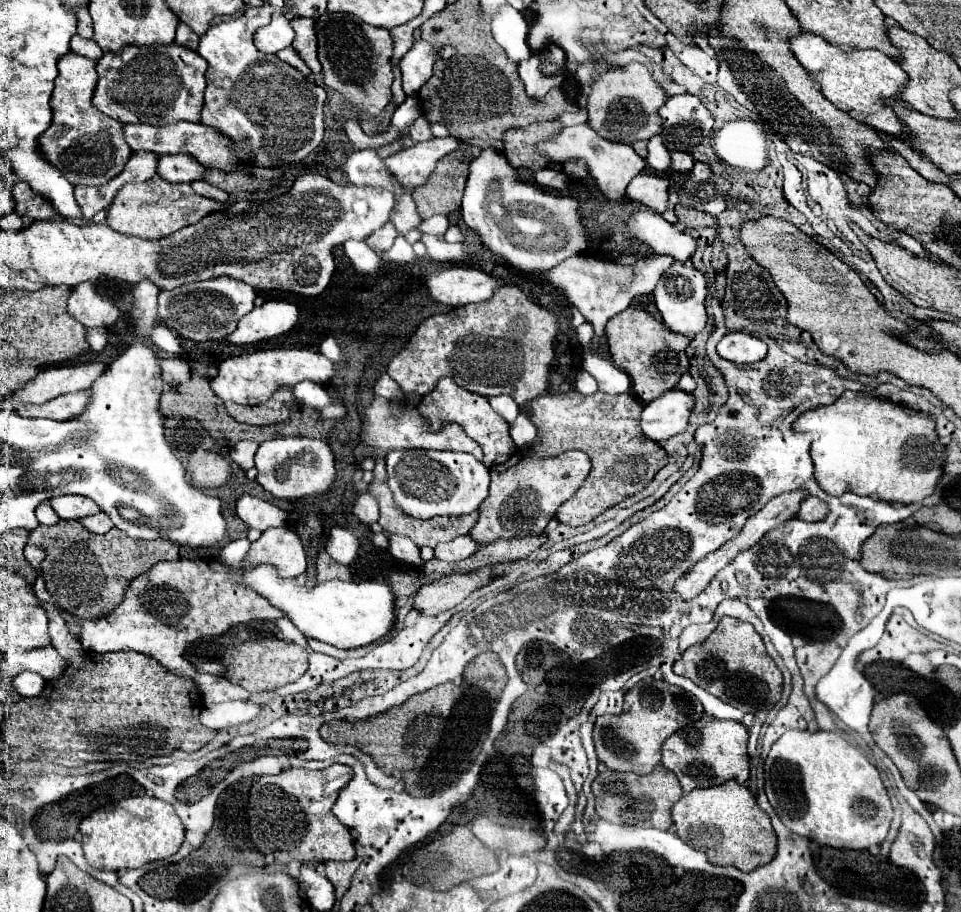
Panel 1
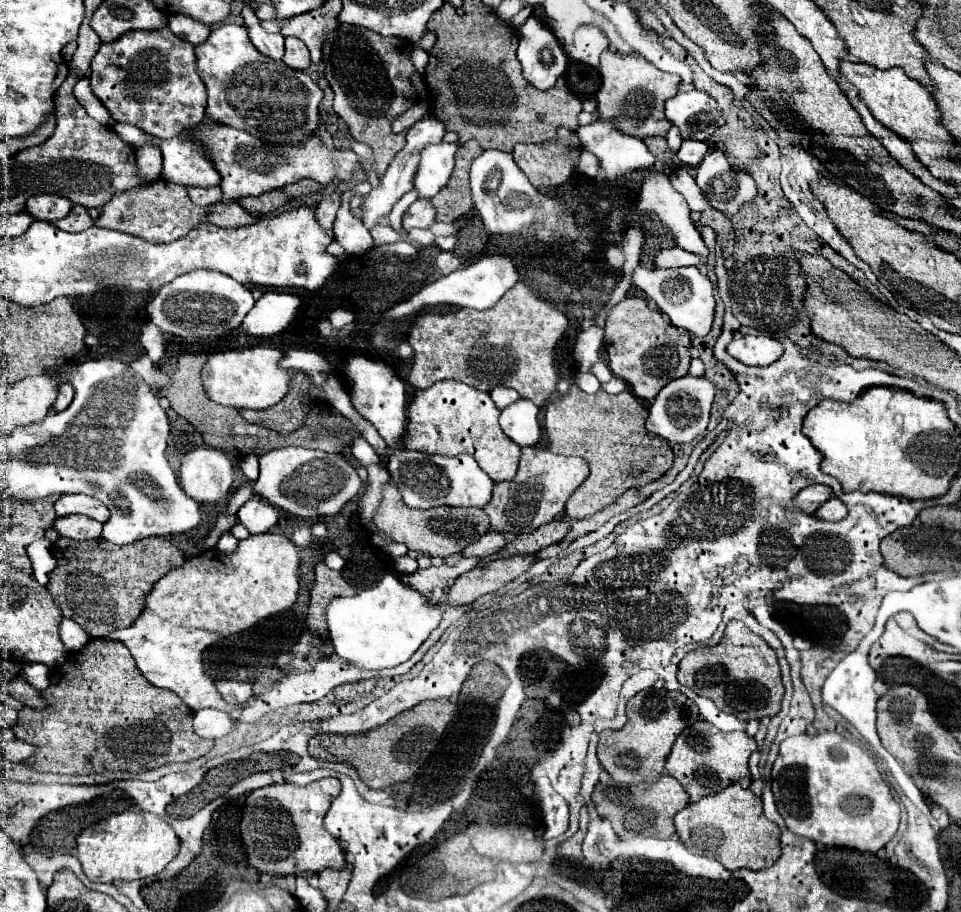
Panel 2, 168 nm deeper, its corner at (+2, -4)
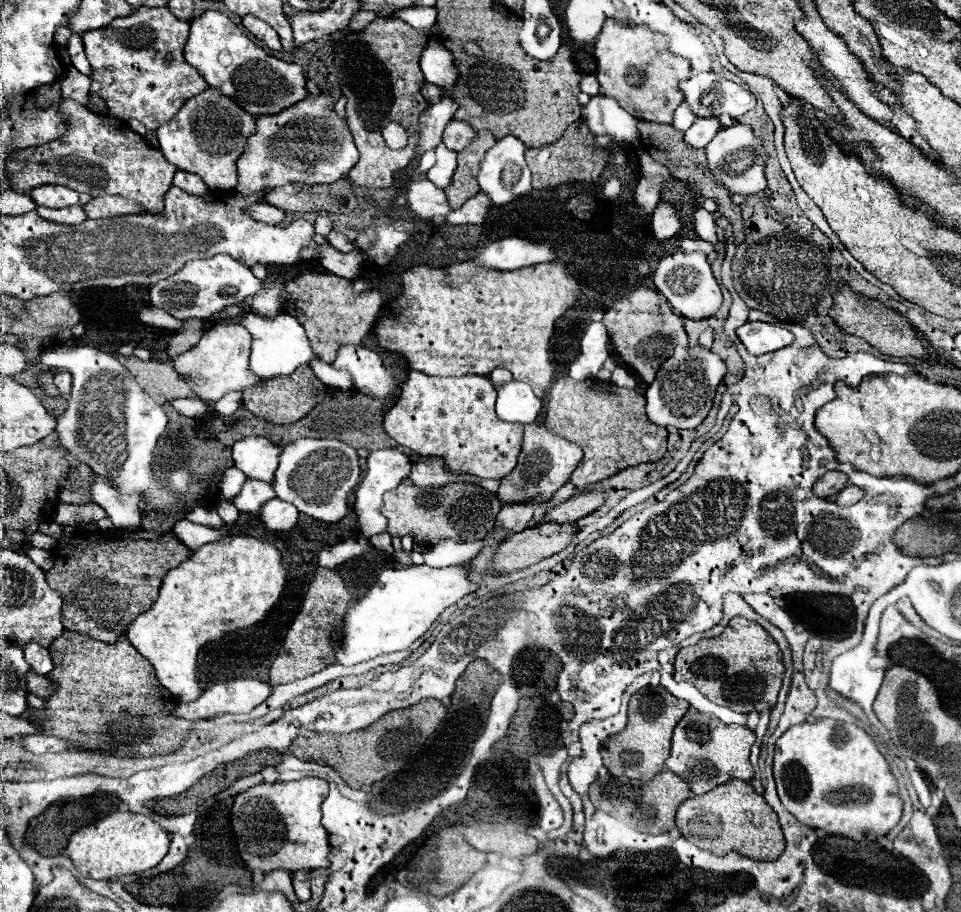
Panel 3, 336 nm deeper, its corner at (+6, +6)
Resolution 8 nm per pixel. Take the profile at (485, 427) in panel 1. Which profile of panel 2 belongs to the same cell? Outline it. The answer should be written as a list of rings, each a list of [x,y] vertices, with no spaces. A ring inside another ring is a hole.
[[[445,380],[433,384],[427,390],[415,392],[415,398],[407,410],[409,426],[401,442],[407,450],[425,454],[471,454],[493,482],[513,480],[519,466],[521,446],[503,434],[497,418],[499,410],[487,392],[475,390],[463,382]]]

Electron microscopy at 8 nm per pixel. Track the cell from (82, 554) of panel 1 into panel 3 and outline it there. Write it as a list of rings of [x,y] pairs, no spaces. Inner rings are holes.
[[[81,530],[73,536],[73,544],[57,544],[53,548],[53,568],[47,572],[47,582],[53,590],[63,596],[63,626],[65,630],[83,632],[101,642],[115,642],[117,636],[125,634],[127,624],[133,622],[141,612],[145,612],[157,598],[157,590],[161,586],[161,578],[173,566],[179,566],[183,560],[191,556],[191,550],[177,540],[173,534],[153,534],[153,532],[89,532]]]

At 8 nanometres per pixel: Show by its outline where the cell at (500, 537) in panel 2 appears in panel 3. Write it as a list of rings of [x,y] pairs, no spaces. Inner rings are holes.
[[[541,502],[503,506],[501,512],[497,514],[495,528],[507,530],[507,532],[521,532],[521,530],[529,528],[529,522],[531,522],[531,518],[533,518],[533,512],[535,512],[535,508],[537,508],[539,504],[541,504]]]

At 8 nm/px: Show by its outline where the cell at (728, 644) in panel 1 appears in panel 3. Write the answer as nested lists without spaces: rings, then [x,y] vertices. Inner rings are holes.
[[[735,616],[721,636],[701,640],[689,648],[681,648],[675,656],[673,678],[677,682],[691,682],[715,704],[749,714],[763,712],[777,704],[783,672],[781,650],[775,640],[757,622]]]

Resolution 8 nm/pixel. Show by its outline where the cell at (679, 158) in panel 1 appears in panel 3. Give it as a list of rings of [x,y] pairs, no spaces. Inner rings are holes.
[[[697,118],[693,122],[693,126],[689,130],[685,130],[683,140],[691,148],[705,148],[713,140],[713,136],[719,128],[721,128],[721,124],[717,118]]]

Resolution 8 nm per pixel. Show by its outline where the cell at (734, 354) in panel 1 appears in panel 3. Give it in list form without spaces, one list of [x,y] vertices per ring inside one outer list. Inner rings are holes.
[[[745,322],[737,328],[737,338],[743,342],[747,352],[755,356],[775,352],[793,342],[793,334],[789,330],[767,322]]]

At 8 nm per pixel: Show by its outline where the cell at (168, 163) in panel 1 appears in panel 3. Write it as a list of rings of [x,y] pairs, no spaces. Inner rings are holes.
[[[213,88],[187,100],[187,104],[165,126],[157,130],[163,156],[185,172],[199,174],[211,190],[231,190],[237,182],[235,162],[245,148],[249,132],[255,132],[255,118],[241,110],[231,98],[221,96]]]

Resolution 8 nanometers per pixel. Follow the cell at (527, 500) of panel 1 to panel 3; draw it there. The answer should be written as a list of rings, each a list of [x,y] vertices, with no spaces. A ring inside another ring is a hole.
[[[527,424],[523,432],[523,446],[515,470],[501,480],[497,498],[503,504],[519,504],[525,500],[549,500],[579,466],[583,452],[577,444],[551,434],[543,424]]]

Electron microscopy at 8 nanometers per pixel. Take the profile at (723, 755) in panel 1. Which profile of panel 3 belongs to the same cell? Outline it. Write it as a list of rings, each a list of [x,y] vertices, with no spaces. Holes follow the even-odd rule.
[[[689,710],[681,722],[675,726],[671,756],[667,758],[667,770],[681,776],[693,794],[705,794],[719,784],[725,784],[733,778],[749,782],[753,778],[753,768],[749,762],[749,750],[755,742],[755,732],[747,726],[729,726],[719,718]]]

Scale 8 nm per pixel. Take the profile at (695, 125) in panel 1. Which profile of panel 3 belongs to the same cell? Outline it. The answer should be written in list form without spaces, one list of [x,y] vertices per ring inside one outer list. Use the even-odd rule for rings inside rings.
[[[701,72],[681,82],[685,104],[697,118],[729,114],[737,118],[755,108],[755,96],[741,84],[725,80],[713,72]]]

